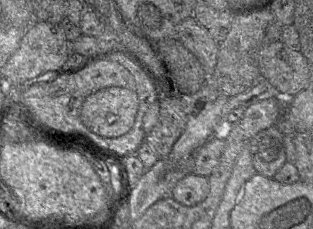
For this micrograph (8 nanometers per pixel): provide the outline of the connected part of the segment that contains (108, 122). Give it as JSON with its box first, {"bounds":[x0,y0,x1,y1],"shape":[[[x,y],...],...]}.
{"bounds":[80,86,139,138],"shape":[[[111,86],[90,94],[80,109],[82,123],[102,138],[120,137],[133,127],[139,107],[135,91]]]}

